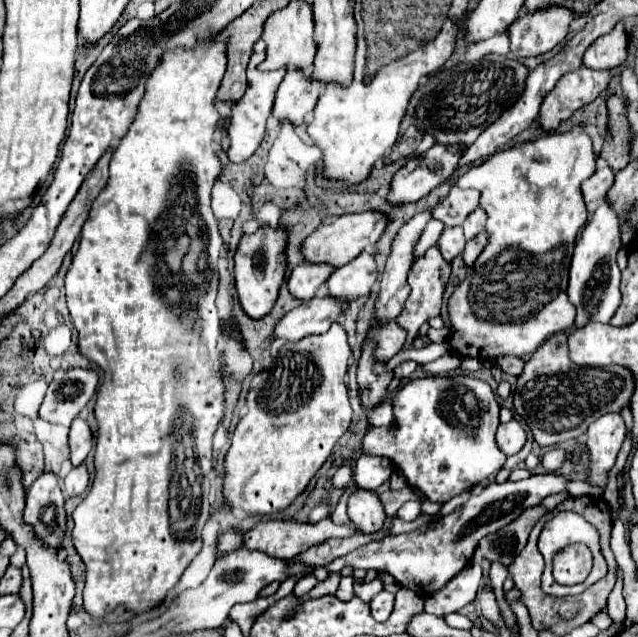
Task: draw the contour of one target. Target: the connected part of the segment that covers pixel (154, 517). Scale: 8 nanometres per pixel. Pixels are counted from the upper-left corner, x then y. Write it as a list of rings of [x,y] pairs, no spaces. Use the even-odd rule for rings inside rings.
[[[209,38],[203,44],[197,44],[195,48],[175,48],[169,50],[167,54],[163,54],[163,58],[159,60],[159,66],[151,72],[147,86],[145,86],[145,96],[139,102],[137,108],[137,116],[133,120],[133,124],[129,126],[129,132],[121,138],[117,150],[113,152],[111,164],[109,164],[109,182],[107,186],[99,192],[99,196],[95,198],[89,218],[83,226],[81,232],[81,242],[79,242],[79,250],[73,256],[73,262],[69,266],[69,272],[65,276],[65,290],[67,290],[67,308],[71,312],[73,324],[79,330],[79,352],[91,360],[93,364],[97,364],[103,370],[103,386],[99,388],[97,394],[97,402],[95,402],[95,418],[97,418],[97,446],[95,446],[95,476],[93,476],[93,484],[91,490],[87,494],[87,498],[75,508],[73,512],[73,544],[77,554],[81,556],[81,560],[85,562],[85,590],[83,590],[83,608],[85,612],[89,612],[93,618],[105,618],[107,614],[111,614],[117,606],[125,606],[125,612],[129,612],[131,616],[141,616],[147,614],[151,610],[155,610],[157,606],[161,606],[165,602],[165,594],[179,582],[181,574],[185,572],[185,568],[191,564],[191,560],[199,554],[201,550],[201,530],[203,524],[209,518],[209,488],[211,488],[211,480],[209,474],[213,470],[213,436],[215,430],[219,426],[219,422],[225,416],[225,384],[223,384],[223,376],[221,376],[221,362],[219,362],[219,350],[217,350],[217,340],[221,336],[221,324],[217,318],[217,306],[215,300],[203,300],[207,298],[207,290],[203,294],[191,294],[195,300],[191,300],[191,296],[187,296],[187,306],[191,306],[191,310],[187,310],[187,314],[175,314],[175,310],[171,310],[171,306],[167,306],[167,298],[159,298],[159,294],[155,294],[155,282],[151,282],[151,274],[155,274],[157,266],[155,266],[155,258],[151,258],[151,248],[145,246],[141,252],[141,242],[151,242],[151,226],[155,226],[155,218],[159,218],[159,214],[163,214],[163,206],[167,206],[167,198],[171,198],[171,190],[175,190],[177,180],[177,172],[183,174],[183,178],[191,178],[191,182],[195,182],[195,190],[199,190],[199,218],[203,218],[203,222],[207,224],[209,232],[211,232],[211,242],[221,240],[219,232],[217,232],[217,224],[213,224],[215,216],[211,212],[211,188],[215,184],[215,180],[221,176],[223,166],[217,158],[217,154],[213,152],[211,144],[213,144],[213,132],[215,132],[215,124],[219,120],[219,112],[215,108],[215,98],[217,98],[217,90],[219,84],[223,80],[225,74],[225,66],[227,66],[227,42],[215,42],[213,38]],[[187,410],[193,416],[193,458],[179,458],[175,454],[175,420],[179,418],[179,412]]]

